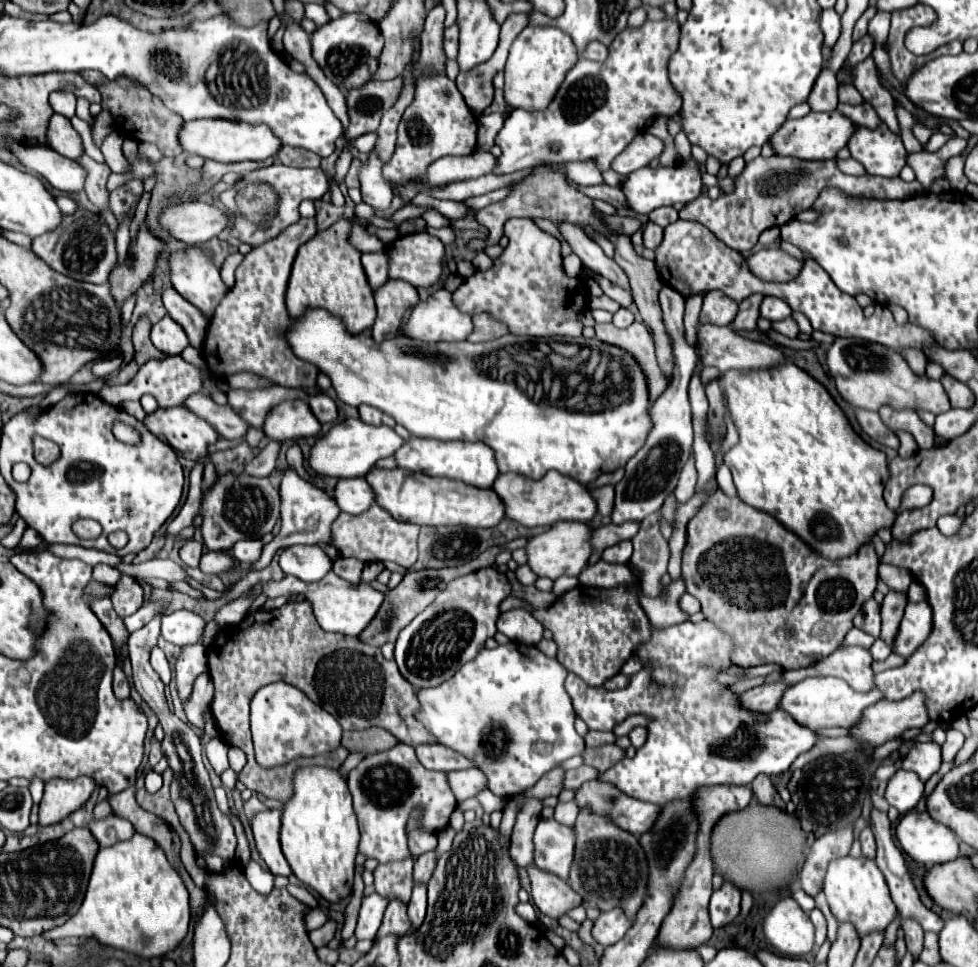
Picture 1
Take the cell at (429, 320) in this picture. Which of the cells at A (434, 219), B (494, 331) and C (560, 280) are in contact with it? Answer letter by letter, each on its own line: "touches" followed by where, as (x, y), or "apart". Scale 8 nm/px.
A: apart
B: touches (472, 327)
C: touches (457, 308)

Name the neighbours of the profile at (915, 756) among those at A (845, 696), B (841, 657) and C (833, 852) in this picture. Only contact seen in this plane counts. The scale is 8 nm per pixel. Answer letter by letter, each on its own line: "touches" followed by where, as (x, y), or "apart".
A: apart
B: apart
C: apart

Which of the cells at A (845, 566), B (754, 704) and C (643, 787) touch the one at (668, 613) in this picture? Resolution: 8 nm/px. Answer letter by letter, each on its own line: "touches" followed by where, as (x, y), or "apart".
A: touches (683, 583)
B: apart
C: touches (670, 625)

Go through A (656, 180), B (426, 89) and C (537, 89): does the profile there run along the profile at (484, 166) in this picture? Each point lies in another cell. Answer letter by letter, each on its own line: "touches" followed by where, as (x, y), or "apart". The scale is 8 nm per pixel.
A: apart
B: touches (448, 155)
C: apart

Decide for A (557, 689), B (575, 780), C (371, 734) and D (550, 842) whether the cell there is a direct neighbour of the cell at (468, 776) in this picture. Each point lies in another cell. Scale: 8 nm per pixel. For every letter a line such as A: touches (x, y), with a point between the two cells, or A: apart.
A: touches (484, 774)
B: apart
C: apart
D: apart

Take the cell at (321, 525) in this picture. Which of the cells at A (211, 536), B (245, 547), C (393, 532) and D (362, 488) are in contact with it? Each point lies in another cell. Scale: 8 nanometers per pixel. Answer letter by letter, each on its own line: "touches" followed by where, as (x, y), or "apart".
A: touches (280, 501)
B: touches (260, 555)
C: touches (331, 527)
D: touches (335, 502)

